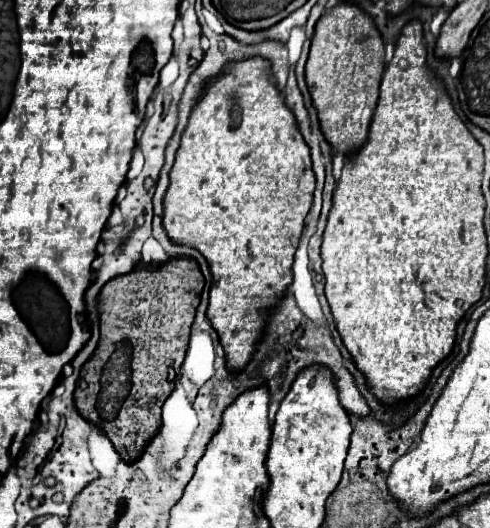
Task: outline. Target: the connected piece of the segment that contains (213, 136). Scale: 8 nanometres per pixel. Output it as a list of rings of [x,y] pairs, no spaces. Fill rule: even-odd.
[[[250,58],[230,64],[228,74],[214,80],[192,110],[170,172],[162,222],[172,242],[196,248],[206,258],[214,278],[206,316],[226,352],[226,368],[240,372],[250,362],[254,346],[262,340],[268,318],[266,310],[276,306],[278,298],[292,284],[292,262],[304,230],[304,218],[312,204],[316,178],[312,174],[310,150],[298,132],[296,118],[284,104],[278,88],[270,82],[268,60]],[[234,106],[240,108],[238,124],[232,120]]]

